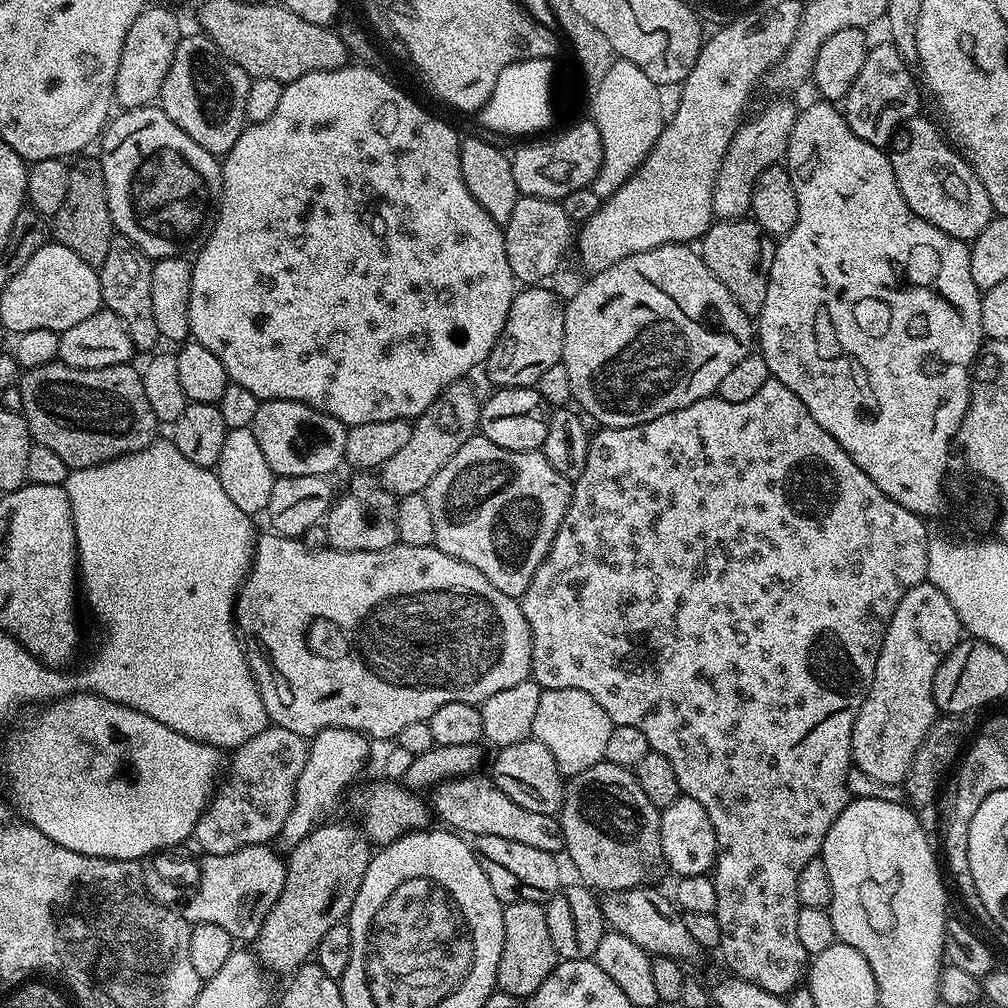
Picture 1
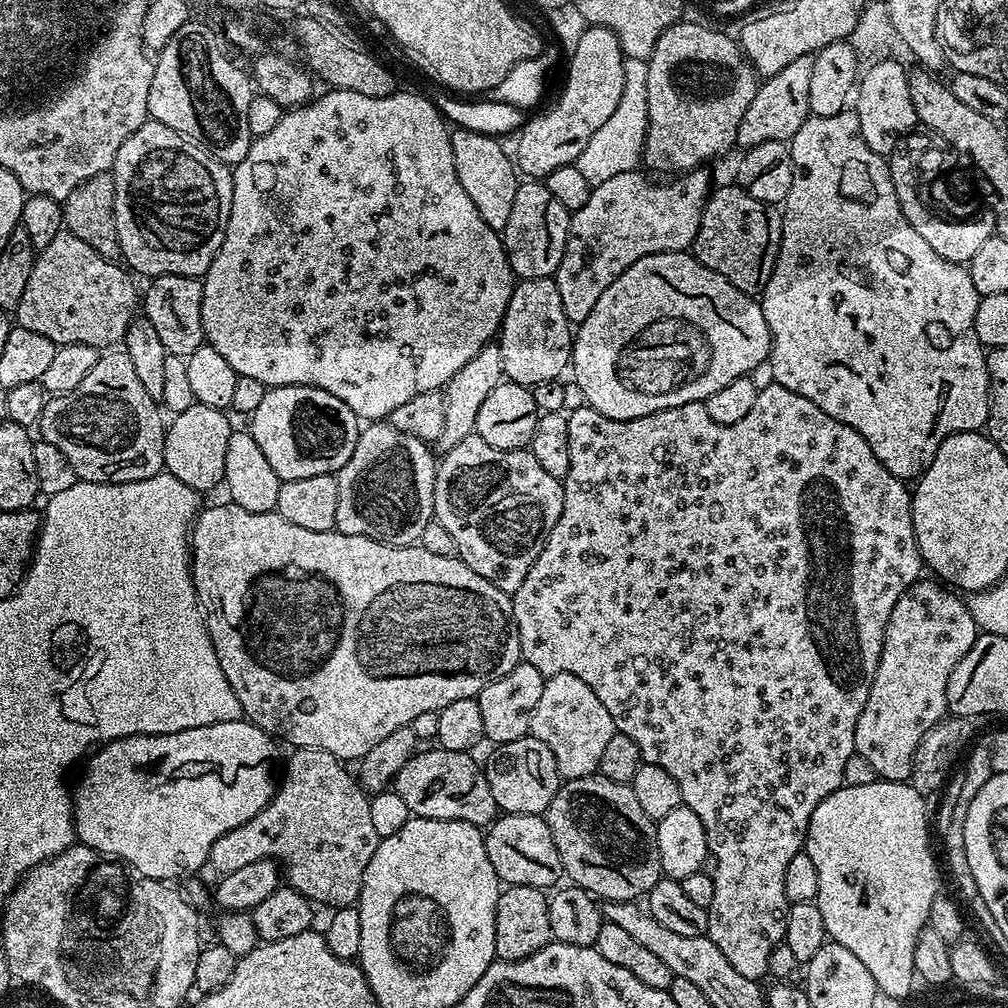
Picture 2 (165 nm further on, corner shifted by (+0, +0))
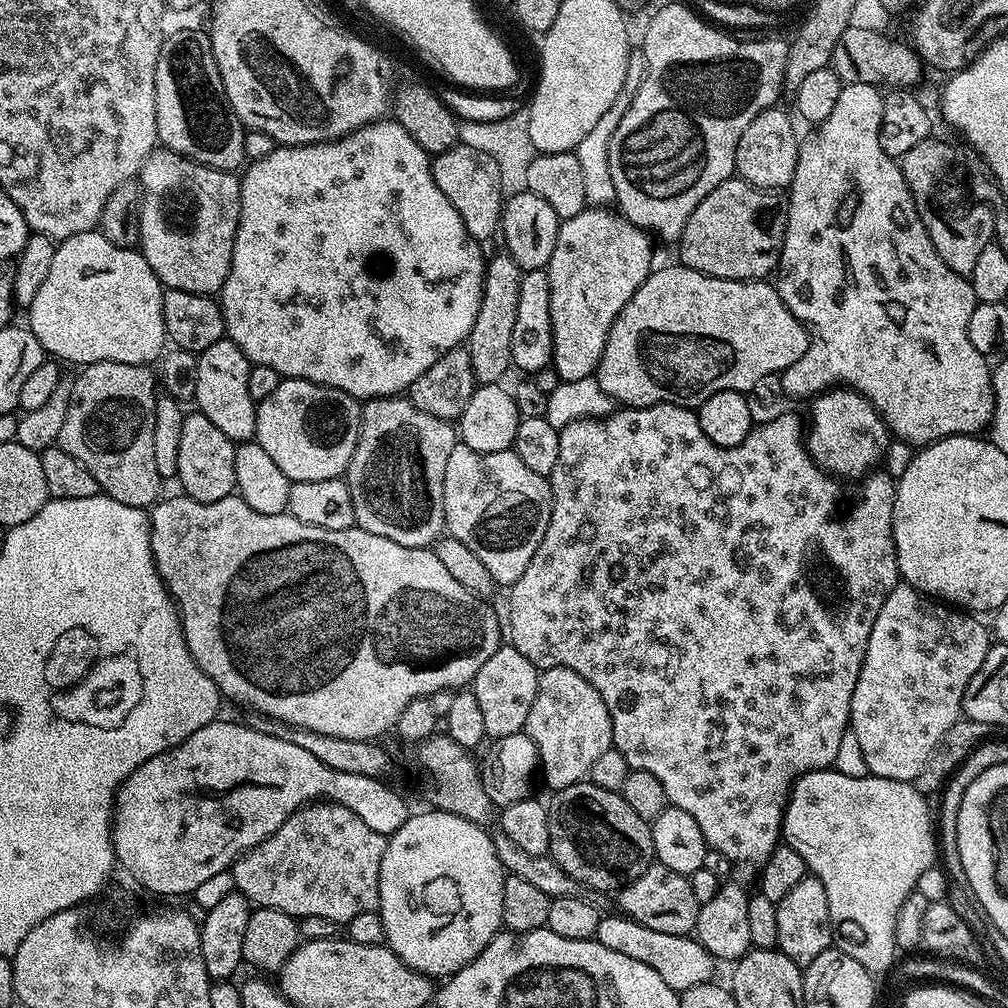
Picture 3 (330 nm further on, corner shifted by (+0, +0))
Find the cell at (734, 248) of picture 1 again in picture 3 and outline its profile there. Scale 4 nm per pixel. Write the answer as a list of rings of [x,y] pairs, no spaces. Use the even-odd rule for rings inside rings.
[[[733,178],[714,186],[690,214],[678,241],[679,263],[723,280],[763,280],[775,273],[788,221],[785,201],[771,191]]]

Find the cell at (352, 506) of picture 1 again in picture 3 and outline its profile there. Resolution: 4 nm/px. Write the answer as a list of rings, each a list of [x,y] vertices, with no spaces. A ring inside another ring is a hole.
[[[403,395],[378,396],[367,401],[360,413],[358,446],[354,446],[346,473],[350,502],[354,502],[356,527],[382,538],[390,538],[390,542],[398,542],[398,546],[426,548],[435,545],[446,528],[442,482],[446,478],[450,450],[454,450],[457,442],[457,429],[449,421],[426,414],[426,410]]]

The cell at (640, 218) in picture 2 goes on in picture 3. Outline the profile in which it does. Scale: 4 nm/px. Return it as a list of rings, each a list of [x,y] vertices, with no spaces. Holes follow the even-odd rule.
[[[589,206],[582,210],[582,214],[574,214],[574,218],[563,221],[558,230],[558,242],[554,254],[550,254],[550,262],[547,266],[548,281],[550,282],[550,326],[552,327],[552,362],[551,367],[555,368],[561,381],[581,380],[587,376],[593,375],[596,369],[600,367],[602,350],[606,350],[606,338],[610,334],[613,322],[618,318],[618,314],[630,302],[630,298],[646,282],[646,278],[654,271],[652,264],[652,244],[654,240],[644,229],[634,226],[625,216],[617,214],[608,206]]]

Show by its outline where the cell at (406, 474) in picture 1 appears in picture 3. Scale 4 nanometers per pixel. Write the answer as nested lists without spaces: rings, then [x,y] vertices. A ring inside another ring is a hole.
[[[501,254],[487,261],[484,270],[482,306],[478,306],[478,318],[474,330],[470,330],[466,347],[474,374],[480,384],[500,384],[508,368],[513,367],[510,342],[514,338],[514,317],[518,315],[518,286],[522,270],[518,262],[507,254]]]

